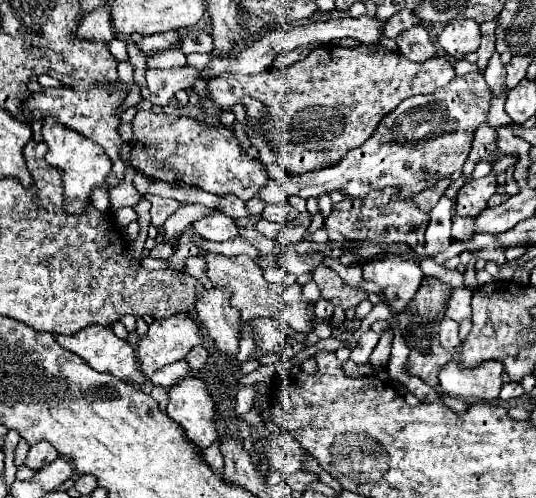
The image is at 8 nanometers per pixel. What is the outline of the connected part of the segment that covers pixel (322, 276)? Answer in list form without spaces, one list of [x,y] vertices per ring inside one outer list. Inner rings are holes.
[[[319,265],[313,269],[313,281],[319,285],[321,297],[327,299],[333,307],[343,307],[343,309],[357,307],[367,297],[365,291],[349,289],[343,283],[343,279],[333,269],[329,269],[325,265]]]

